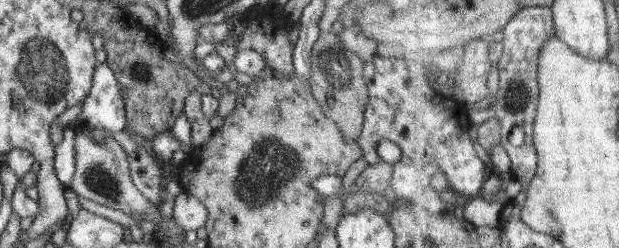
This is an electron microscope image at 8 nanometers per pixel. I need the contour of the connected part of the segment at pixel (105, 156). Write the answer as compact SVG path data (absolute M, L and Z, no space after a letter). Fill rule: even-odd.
M82 128L68 140L67 149L76 151L74 153L74 159L76 159L74 177L68 187L87 200L122 211L124 214L140 212L144 214L146 221L156 221L160 215L160 208L156 207L152 201L148 201L132 181L127 153L120 147L120 143L114 141L112 137L100 143L92 139L93 135Z

